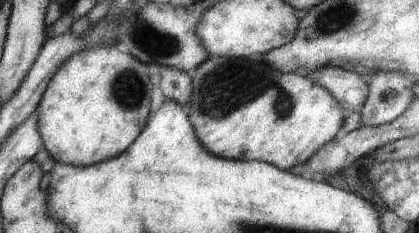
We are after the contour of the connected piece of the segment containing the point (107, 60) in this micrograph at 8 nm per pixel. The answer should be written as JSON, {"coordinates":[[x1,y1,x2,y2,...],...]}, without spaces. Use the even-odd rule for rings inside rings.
{"coordinates":[[97,45,71,55,53,75,36,109,37,127,44,148,55,162,75,167,89,167,121,155,135,143,147,123,151,113,152,87,148,64,119,51,116,45]]}

